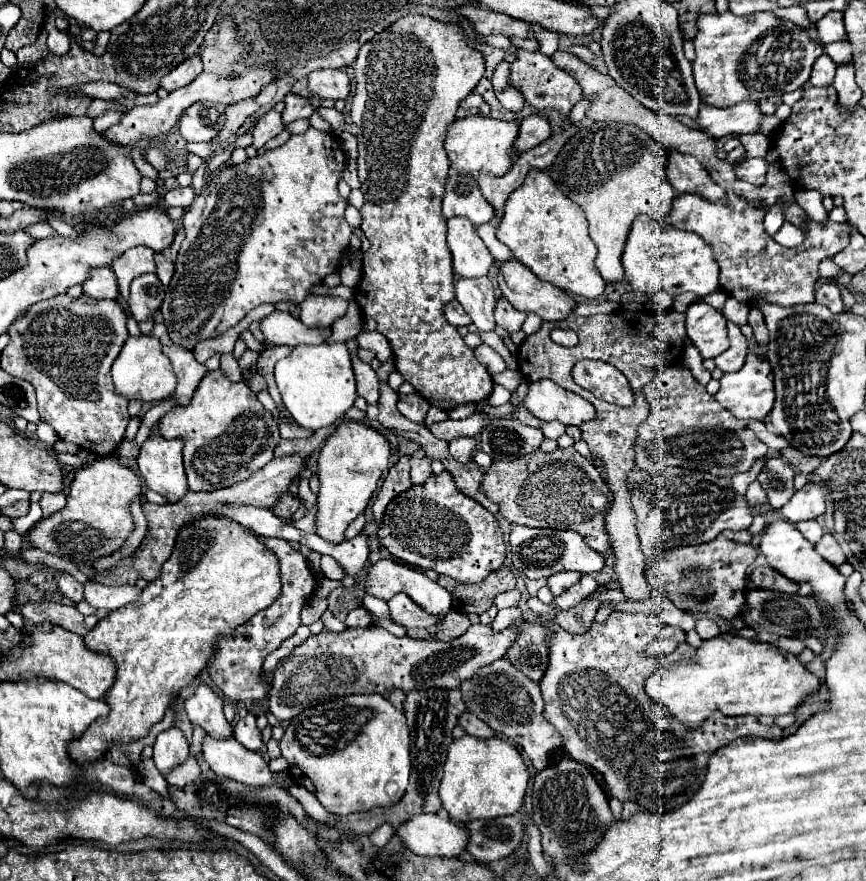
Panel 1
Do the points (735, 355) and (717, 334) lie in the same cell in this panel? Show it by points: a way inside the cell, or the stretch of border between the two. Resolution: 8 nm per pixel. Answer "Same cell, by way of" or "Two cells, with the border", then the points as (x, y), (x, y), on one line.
Two cells, with the border (713, 358), (717, 357), (717, 355), (720, 355), (721, 353), (724, 353), (728, 349), (728, 346), (730, 346), (727, 329), (728, 322)

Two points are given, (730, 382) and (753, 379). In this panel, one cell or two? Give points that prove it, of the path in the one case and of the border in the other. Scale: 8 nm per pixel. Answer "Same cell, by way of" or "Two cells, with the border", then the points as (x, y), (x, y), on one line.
Same cell, by way of (741, 379)

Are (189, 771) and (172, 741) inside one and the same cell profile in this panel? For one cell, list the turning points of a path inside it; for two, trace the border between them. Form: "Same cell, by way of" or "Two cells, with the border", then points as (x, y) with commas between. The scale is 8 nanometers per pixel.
Two cells, with the border (165, 776), (167, 776), (173, 769), (175, 769), (176, 766), (182, 765), (182, 762), (187, 761), (187, 759), (190, 756)

